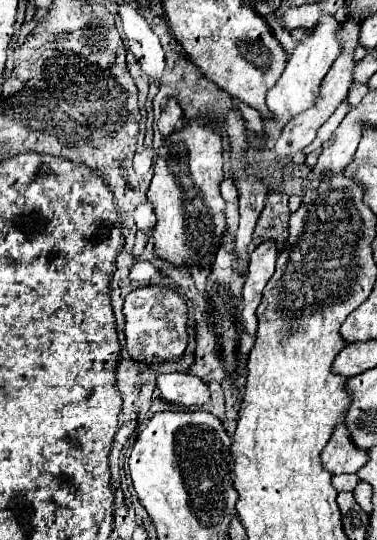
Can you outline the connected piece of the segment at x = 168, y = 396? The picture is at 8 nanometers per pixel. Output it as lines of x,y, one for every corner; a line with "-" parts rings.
159,374
157,386
161,390
161,398
171,404
181,404
181,406
201,406
209,402
211,392
209,386
191,374

